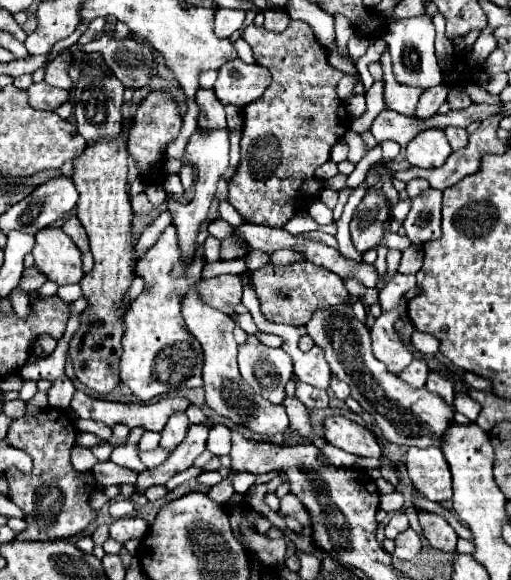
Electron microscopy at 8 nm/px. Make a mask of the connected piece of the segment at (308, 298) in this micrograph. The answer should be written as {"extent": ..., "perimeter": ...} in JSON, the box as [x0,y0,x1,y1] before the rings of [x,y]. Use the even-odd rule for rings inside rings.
{"extent":[253,263,351,325],"perimeter":[[[293,263],[287,267],[265,265],[253,273],[253,285],[259,297],[263,315],[273,323],[305,325],[317,307],[331,307],[351,299],[339,275],[313,263]]]}

